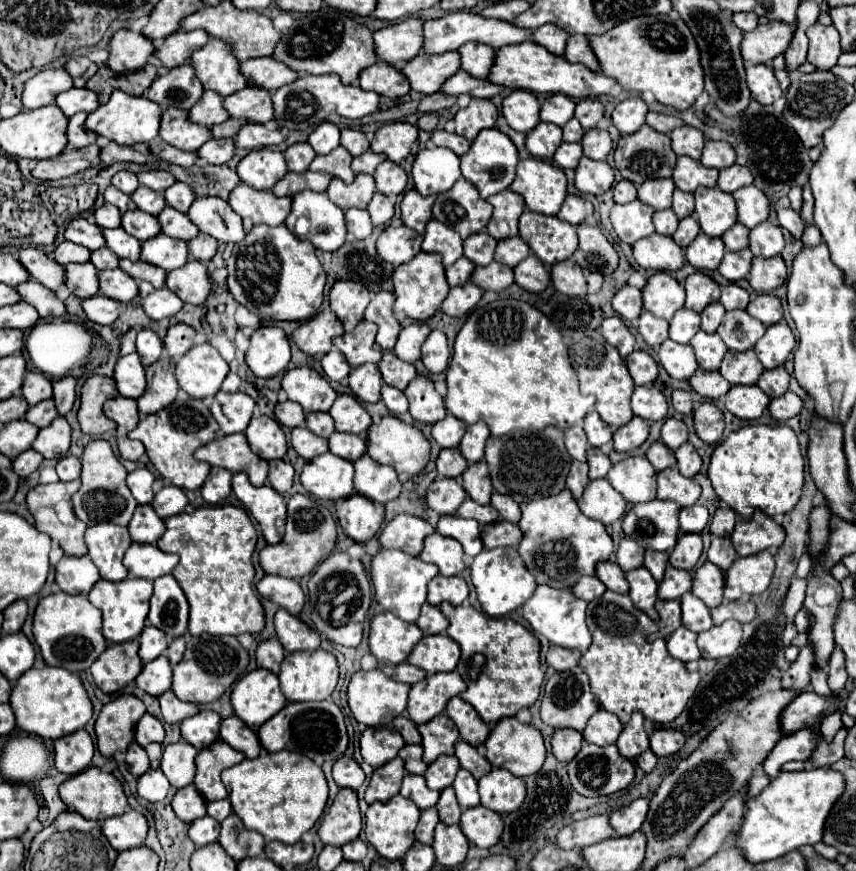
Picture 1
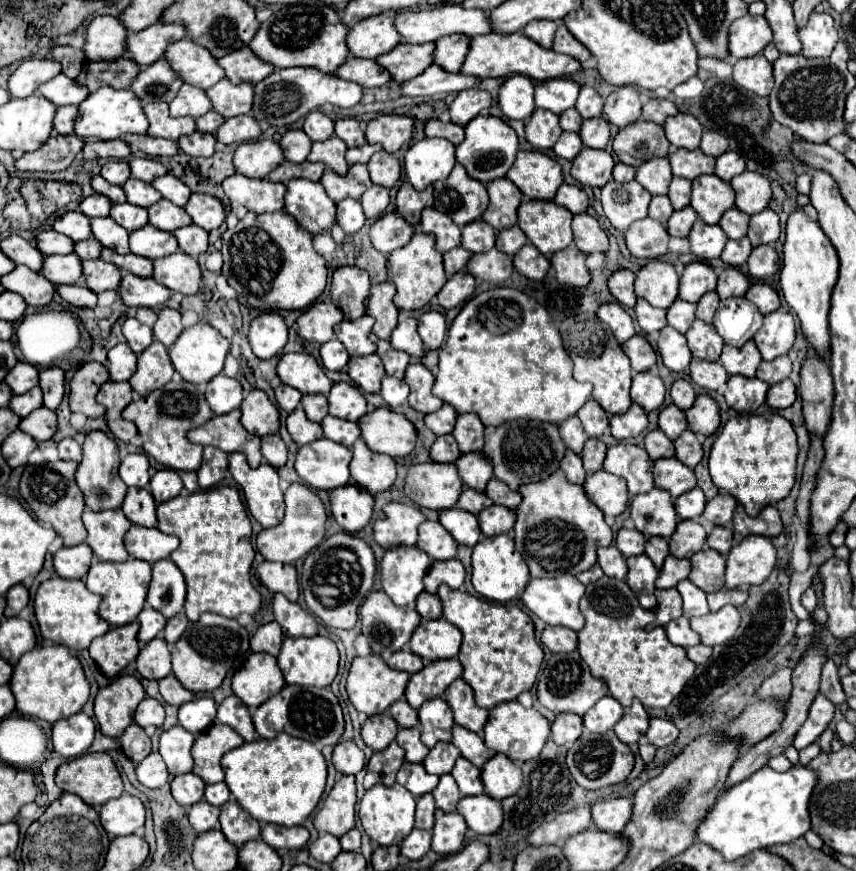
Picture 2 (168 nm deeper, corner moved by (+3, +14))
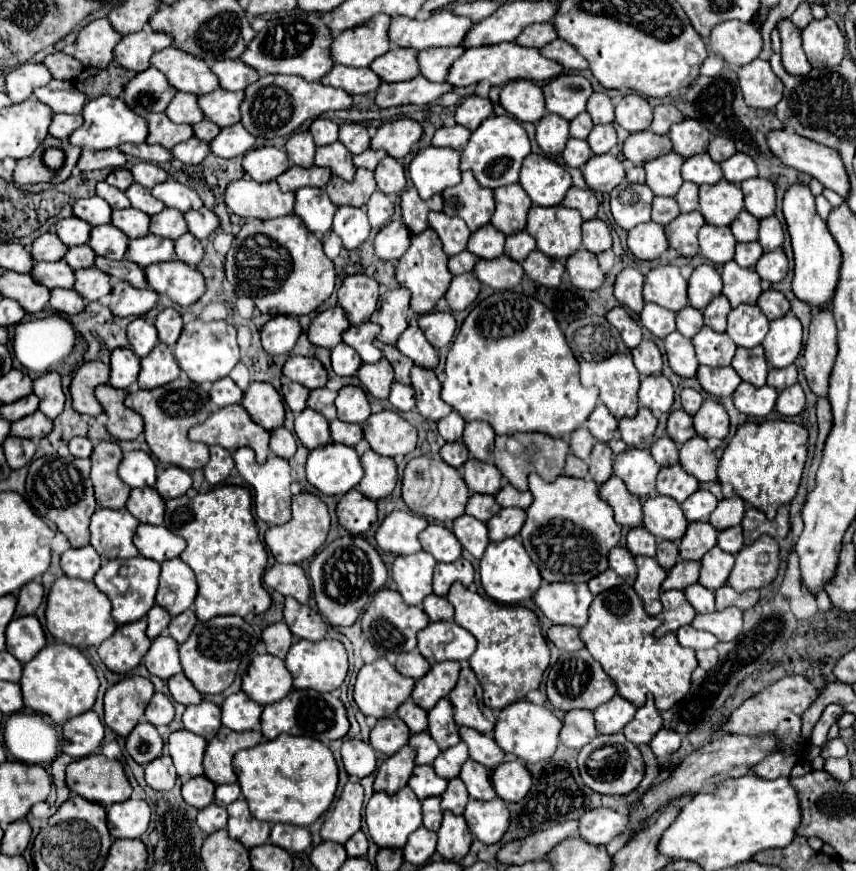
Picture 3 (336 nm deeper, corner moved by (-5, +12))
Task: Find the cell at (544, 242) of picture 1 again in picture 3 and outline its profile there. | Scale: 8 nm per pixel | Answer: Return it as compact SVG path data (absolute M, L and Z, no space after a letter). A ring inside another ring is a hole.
M532 206L528 214L528 234L538 244L538 250L550 258L562 260L572 256L582 246L582 218L578 210L558 206Z

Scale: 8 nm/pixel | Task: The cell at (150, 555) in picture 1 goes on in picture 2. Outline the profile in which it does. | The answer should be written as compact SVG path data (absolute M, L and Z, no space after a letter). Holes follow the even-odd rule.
M130 526L124 536L124 546L130 558L140 558L150 564L168 558L178 548L178 538L162 534L158 528Z

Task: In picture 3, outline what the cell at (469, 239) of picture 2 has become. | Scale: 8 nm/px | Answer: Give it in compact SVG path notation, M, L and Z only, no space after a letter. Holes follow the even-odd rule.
M486 224L480 230L472 232L472 236L468 240L468 250L472 254L476 254L478 258L492 260L492 258L504 254L502 252L504 250L504 240L506 240L506 236L500 230L496 230L492 224Z

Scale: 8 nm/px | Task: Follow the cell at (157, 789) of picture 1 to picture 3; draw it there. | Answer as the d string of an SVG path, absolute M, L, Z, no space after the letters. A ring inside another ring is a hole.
M162 754L158 756L156 760L152 760L148 766L146 766L146 782L150 788L154 790L160 790L160 792L166 792L166 790L172 790L174 782L176 782L176 770L172 766L172 758L168 754Z

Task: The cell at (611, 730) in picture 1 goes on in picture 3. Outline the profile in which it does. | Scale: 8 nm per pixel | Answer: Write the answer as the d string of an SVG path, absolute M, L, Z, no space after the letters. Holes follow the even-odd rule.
M616 694L616 698L608 700L604 706L598 706L594 710L596 728L600 734L616 734L622 732L622 728L634 718L636 706Z

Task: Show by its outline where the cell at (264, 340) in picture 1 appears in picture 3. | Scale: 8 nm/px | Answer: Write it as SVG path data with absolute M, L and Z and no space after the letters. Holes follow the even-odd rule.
M276 316L262 328L262 346L268 354L288 354L302 332L300 322L294 316Z

